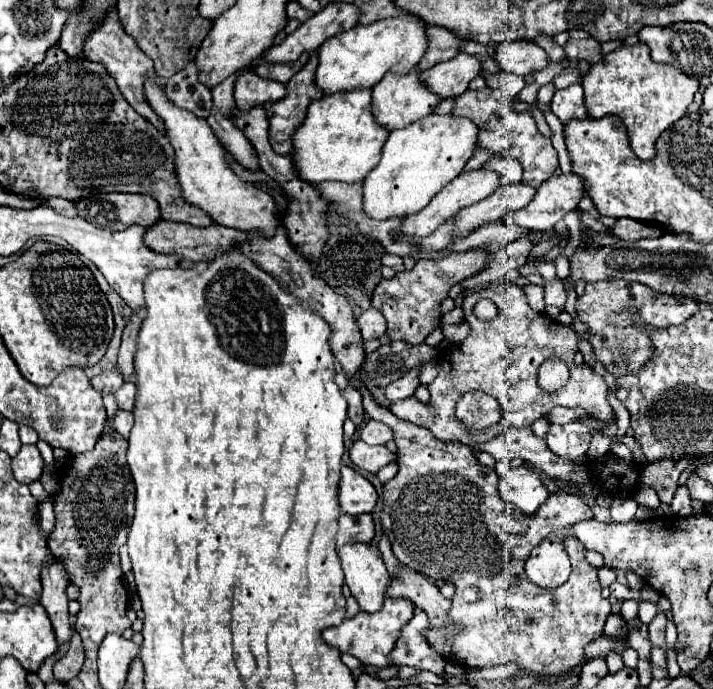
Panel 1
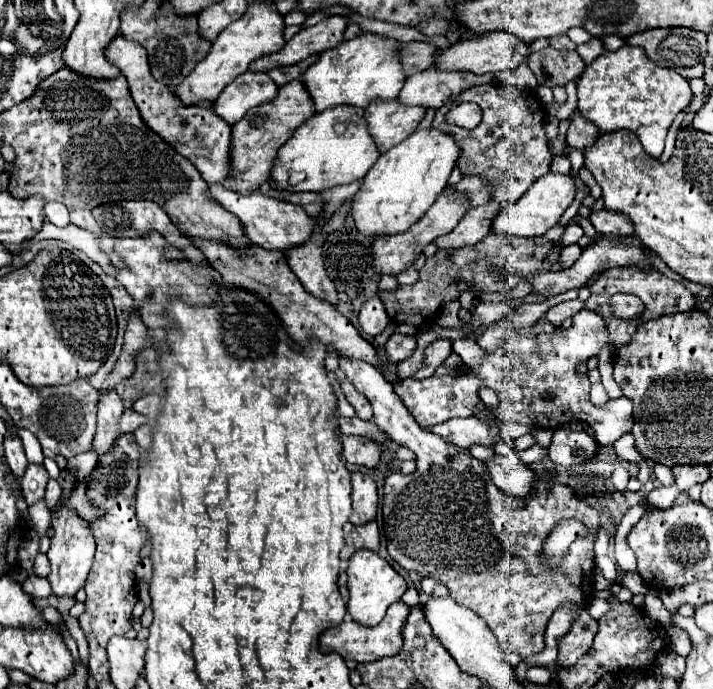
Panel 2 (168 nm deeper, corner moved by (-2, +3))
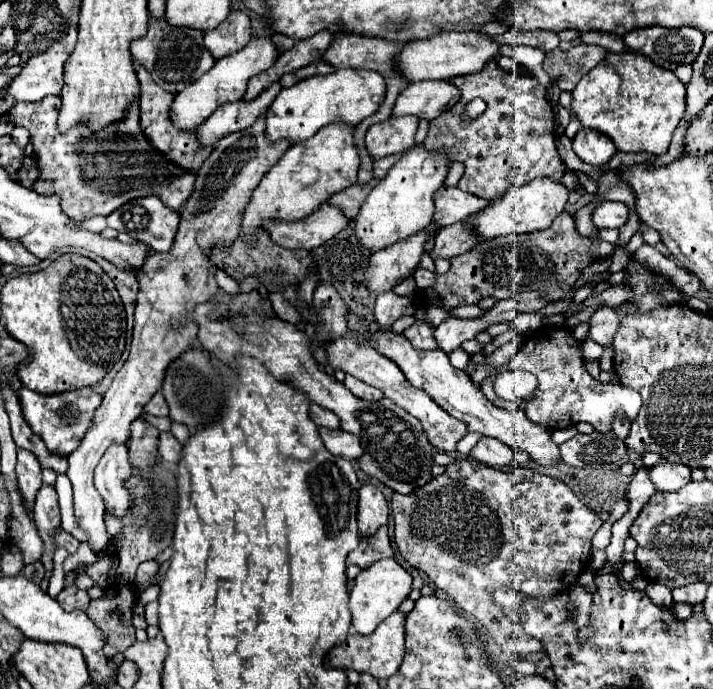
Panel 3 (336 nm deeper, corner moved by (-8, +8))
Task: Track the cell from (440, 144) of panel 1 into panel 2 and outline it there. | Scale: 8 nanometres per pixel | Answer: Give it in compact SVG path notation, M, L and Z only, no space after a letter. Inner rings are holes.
M434 128L416 130L402 144L378 158L364 178L362 188L352 202L356 230L364 236L390 236L406 232L420 220L434 200L448 186L448 176L458 160L458 146L452 136Z

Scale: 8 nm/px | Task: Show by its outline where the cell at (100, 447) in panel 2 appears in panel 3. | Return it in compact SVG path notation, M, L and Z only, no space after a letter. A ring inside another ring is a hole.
M112 443L94 471L94 485L98 493L104 493L106 507L116 517L124 517L124 511L128 509L128 491L124 489L124 481L128 479L130 469L132 465L128 461L126 445Z

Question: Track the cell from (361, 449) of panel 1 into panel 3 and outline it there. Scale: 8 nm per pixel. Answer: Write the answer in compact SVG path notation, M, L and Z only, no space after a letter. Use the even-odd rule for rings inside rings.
M320 427L320 437L326 445L326 449L332 453L332 455L338 455L338 457L346 457L346 459L358 459L360 455L364 455L364 449L360 447L360 439L348 431L342 431L342 429L326 429L326 427Z

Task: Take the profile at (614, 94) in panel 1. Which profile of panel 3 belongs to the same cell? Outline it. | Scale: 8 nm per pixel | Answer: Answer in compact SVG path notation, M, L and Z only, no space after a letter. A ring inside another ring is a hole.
M624 51L624 53L608 53L604 57L604 63L600 67L594 67L572 91L574 103L572 109L582 121L584 127L596 129L604 135L608 135L618 151L628 151L628 153L654 153L662 155L668 151L672 133L676 125L680 123L684 109L686 109L686 85L674 75L674 71L656 67L646 55L640 55L638 51Z

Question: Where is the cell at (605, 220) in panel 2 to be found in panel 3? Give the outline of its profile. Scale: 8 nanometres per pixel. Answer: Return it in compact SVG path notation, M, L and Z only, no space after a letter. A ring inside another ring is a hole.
M602 201L592 211L592 221L598 229L620 229L630 217L630 207L620 201Z

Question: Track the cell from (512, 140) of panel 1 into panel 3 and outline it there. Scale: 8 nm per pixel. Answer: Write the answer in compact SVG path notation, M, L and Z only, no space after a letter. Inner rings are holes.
M490 61L490 63L486 63L484 71L476 73L476 75L462 75L460 79L450 79L450 83L454 83L460 89L460 93L462 93L460 101L454 107L450 107L448 111L444 111L444 115L430 121L430 133L424 141L424 147L426 149L446 147L448 159L464 163L466 169L464 169L464 175L458 183L460 189L470 191L478 197L488 199L488 201L494 201L494 199L502 197L508 189L526 185L538 175L548 175L552 179L562 177L564 163L562 163L562 159L556 151L556 115L554 115L554 107L548 101L546 87L542 87L534 75L518 73L518 71L506 73L496 65L496 61ZM476 97L482 97L488 105L484 115L480 115L474 121L460 119L460 113L466 107L466 103L476 99Z

